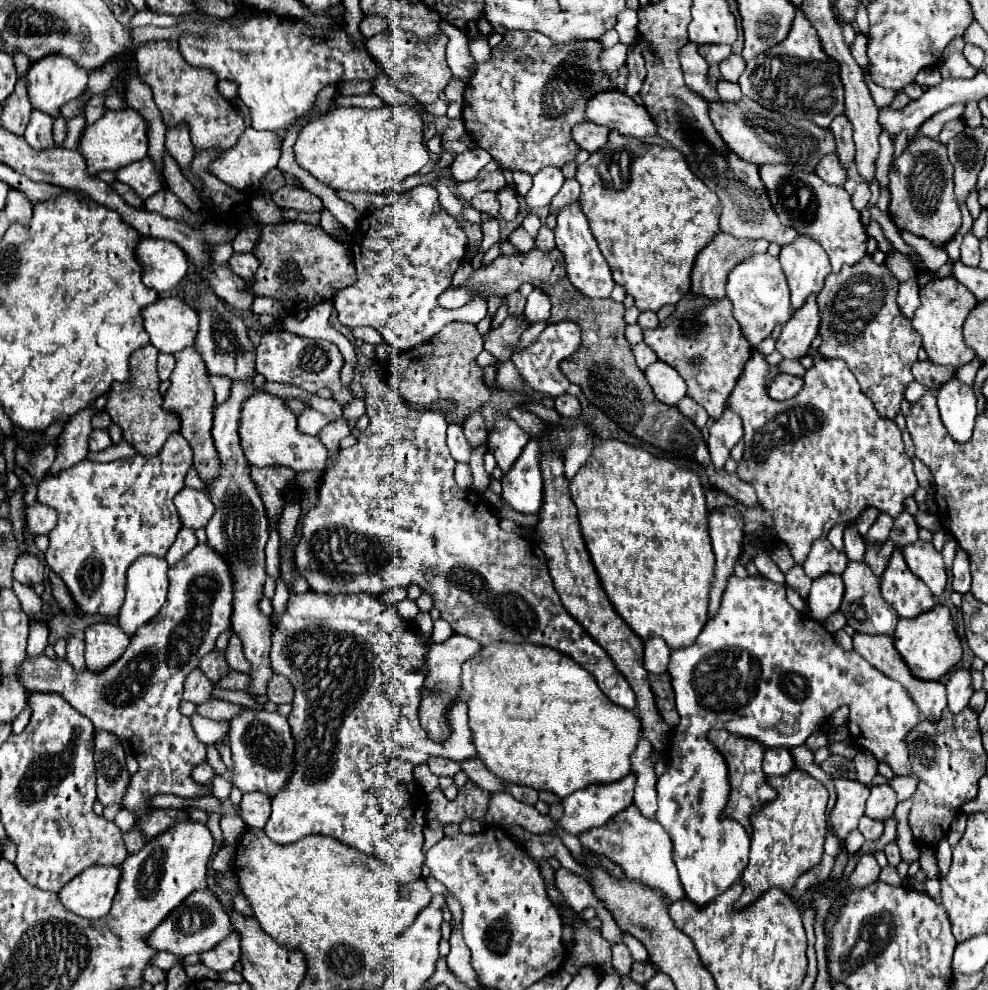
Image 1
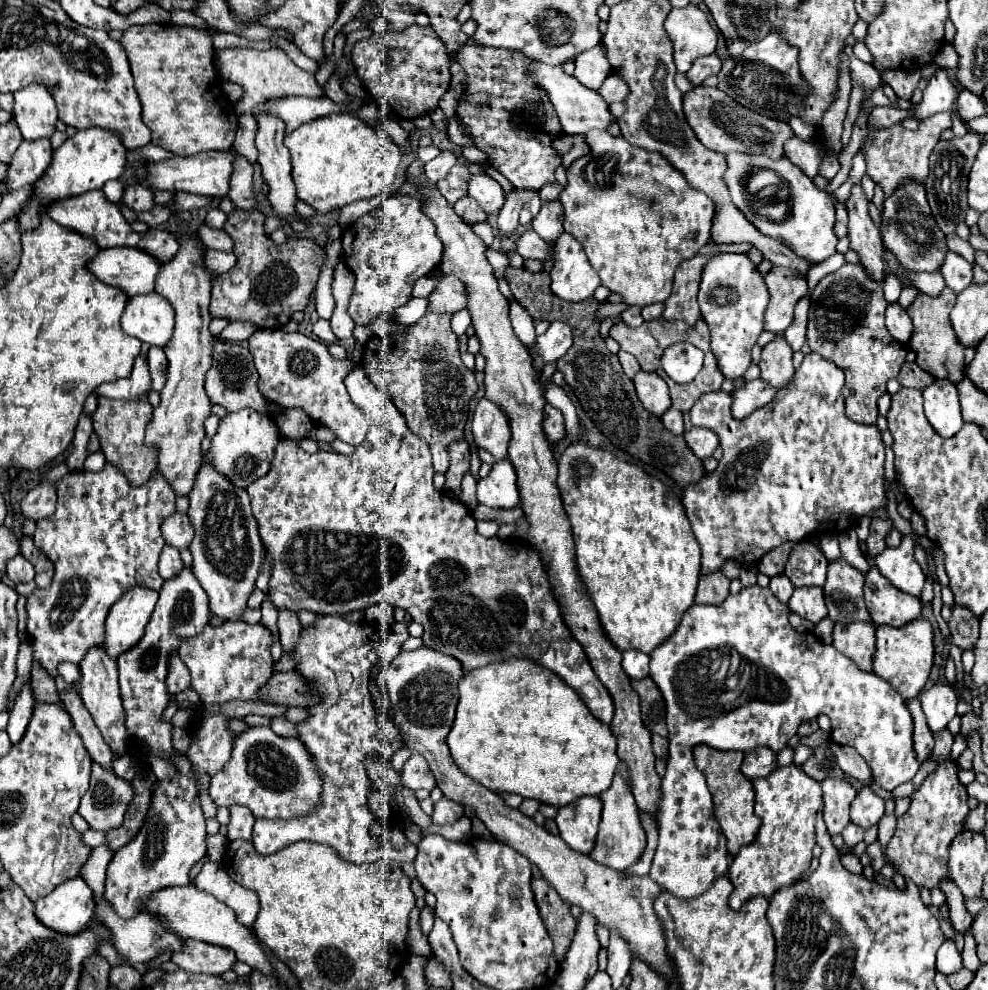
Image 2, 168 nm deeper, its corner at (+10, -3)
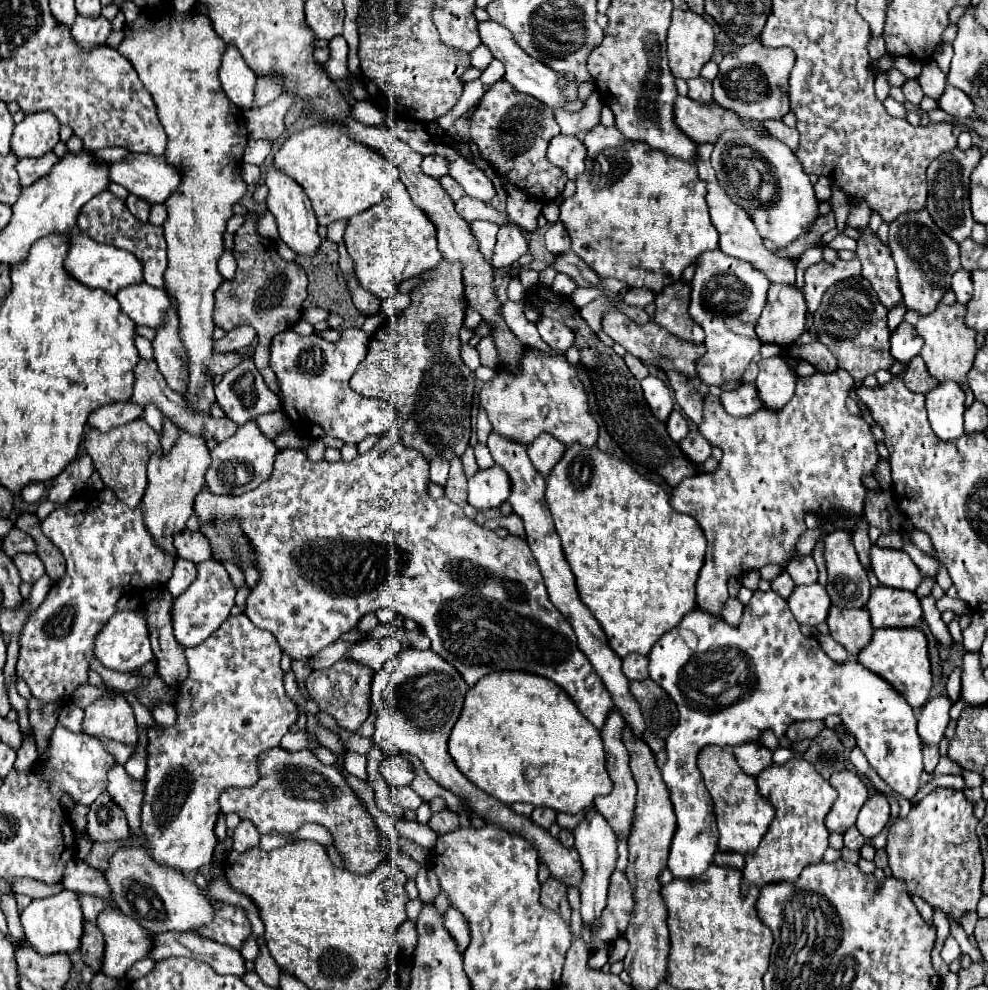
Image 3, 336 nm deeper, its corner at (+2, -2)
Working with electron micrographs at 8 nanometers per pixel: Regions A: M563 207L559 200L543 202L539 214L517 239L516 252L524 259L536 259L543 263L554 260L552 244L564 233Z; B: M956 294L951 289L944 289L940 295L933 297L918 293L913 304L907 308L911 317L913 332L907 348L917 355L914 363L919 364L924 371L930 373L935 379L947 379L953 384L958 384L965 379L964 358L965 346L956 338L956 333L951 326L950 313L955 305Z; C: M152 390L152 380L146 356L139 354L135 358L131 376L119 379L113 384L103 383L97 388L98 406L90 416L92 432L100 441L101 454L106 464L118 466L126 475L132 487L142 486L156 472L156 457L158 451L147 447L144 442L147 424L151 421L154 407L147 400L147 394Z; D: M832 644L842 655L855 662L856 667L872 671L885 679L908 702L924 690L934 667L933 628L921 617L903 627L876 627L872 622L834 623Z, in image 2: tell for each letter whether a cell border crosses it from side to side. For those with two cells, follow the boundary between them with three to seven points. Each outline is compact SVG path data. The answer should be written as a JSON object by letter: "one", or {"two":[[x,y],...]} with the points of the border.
{"A":{"two":[[530,228],[541,237],[551,244]]},"B":"one","C":{"two":[[98,396],[122,400],[146,398]]},"D":{"two":[[876,627],[874,652],[871,662],[872,670]]}}

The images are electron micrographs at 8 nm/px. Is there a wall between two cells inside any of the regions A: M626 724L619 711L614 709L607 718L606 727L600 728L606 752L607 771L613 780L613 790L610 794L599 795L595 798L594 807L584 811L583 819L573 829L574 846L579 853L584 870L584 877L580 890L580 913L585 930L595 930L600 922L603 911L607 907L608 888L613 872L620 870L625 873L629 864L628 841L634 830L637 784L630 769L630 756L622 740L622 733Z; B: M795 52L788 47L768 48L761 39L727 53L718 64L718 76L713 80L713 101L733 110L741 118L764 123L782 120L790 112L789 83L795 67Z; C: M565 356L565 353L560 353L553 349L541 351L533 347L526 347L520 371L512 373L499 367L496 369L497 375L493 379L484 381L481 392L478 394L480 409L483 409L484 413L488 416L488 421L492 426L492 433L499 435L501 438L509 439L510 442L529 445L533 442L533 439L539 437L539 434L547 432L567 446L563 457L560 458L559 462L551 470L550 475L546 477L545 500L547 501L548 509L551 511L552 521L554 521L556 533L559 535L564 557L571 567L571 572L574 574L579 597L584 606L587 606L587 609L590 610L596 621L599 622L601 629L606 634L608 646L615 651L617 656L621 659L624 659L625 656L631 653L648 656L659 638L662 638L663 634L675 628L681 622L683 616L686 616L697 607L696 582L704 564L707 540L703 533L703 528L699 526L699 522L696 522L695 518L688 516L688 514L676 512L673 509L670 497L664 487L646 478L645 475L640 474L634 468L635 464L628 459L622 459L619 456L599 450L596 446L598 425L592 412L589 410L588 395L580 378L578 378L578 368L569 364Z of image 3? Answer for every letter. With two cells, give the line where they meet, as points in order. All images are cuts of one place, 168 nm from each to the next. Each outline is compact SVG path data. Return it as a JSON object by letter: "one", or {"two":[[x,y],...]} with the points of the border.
{"A":{"two":[[594,806],[604,817],[615,835],[617,851],[616,868]]},"B":"one","C":{"two":[[567,446],[570,443],[576,442],[595,446]]}}

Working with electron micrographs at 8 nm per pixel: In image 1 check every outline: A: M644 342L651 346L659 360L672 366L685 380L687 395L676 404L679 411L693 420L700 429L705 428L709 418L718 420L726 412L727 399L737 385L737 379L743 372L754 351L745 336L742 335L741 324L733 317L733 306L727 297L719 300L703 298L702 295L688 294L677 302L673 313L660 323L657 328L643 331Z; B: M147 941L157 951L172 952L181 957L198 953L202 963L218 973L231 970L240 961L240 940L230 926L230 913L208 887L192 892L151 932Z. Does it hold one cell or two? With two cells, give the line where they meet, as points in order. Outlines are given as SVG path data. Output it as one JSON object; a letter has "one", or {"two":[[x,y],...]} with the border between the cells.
{"A":{"two":[[686,395],[698,402],[710,417]]},"B":{"two":[[232,932],[215,945],[199,954]]}}

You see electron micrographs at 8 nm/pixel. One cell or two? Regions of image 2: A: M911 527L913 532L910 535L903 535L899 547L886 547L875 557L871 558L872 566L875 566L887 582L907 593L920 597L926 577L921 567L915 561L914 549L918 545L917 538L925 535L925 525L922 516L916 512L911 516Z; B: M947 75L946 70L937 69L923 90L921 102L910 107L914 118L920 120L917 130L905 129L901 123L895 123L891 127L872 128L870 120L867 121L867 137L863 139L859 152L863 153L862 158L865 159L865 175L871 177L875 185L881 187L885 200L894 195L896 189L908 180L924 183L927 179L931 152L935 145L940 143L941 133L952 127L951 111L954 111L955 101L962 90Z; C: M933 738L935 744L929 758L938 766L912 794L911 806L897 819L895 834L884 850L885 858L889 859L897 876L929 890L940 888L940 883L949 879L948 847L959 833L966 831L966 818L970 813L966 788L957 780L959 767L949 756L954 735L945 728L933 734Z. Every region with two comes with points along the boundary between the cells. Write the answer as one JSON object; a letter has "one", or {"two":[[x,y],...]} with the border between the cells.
{"A":"one","B":{"two":[[950,112],[937,112],[920,120]]},"C":"one"}

